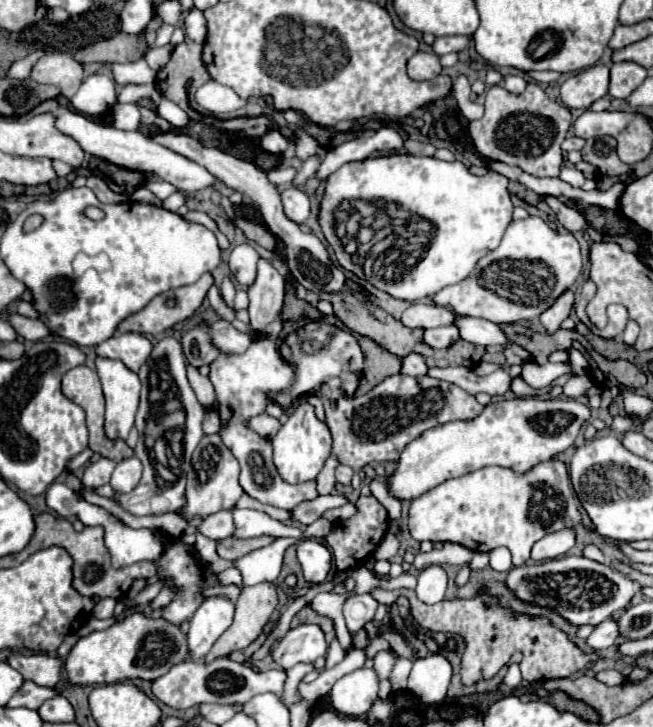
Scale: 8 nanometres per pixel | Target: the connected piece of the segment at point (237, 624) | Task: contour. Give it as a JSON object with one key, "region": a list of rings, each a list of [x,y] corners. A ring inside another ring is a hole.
{"region":[[[261,582],[255,586],[245,586],[235,602],[233,624],[221,634],[213,644],[205,662],[221,656],[229,656],[233,650],[247,648],[263,630],[273,610],[277,608],[277,588],[273,582]]]}

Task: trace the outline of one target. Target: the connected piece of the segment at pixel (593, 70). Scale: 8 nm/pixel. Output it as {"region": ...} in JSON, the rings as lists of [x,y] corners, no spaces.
{"region":[[[595,64],[561,84],[561,102],[567,108],[585,110],[609,92],[609,68]]]}

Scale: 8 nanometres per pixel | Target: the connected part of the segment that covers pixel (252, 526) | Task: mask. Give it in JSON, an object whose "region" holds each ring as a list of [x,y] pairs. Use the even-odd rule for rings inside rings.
{"region":[[[233,510],[233,520],[235,520],[235,532],[233,538],[255,538],[263,534],[283,534],[291,538],[301,538],[301,532],[293,526],[285,526],[265,512],[257,510]]]}

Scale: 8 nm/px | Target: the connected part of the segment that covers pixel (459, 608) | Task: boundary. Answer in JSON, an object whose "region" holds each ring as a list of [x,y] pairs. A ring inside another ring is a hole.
{"region":[[[373,590],[371,592],[379,604],[391,606],[395,598],[407,596],[411,602],[411,616],[413,620],[431,632],[455,632],[463,638],[465,650],[461,654],[461,680],[465,686],[473,686],[479,680],[493,678],[503,664],[509,662],[509,656],[519,650],[523,654],[521,660],[521,674],[527,682],[537,680],[553,680],[553,678],[567,678],[571,674],[583,672],[591,662],[597,660],[595,654],[583,654],[577,646],[569,642],[569,638],[557,630],[547,618],[527,618],[517,616],[513,618],[507,610],[495,606],[495,600],[491,598],[491,606],[485,606],[485,600],[473,598],[473,600],[443,600],[439,604],[427,606],[421,600],[417,600],[415,590]]]}

